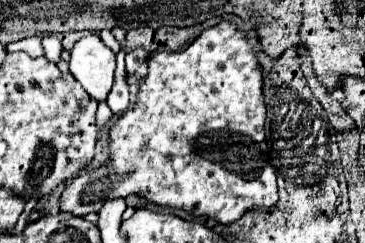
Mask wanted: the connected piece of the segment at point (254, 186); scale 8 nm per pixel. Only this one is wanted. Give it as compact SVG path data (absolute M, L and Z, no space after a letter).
M222 20L220 24L204 30L184 52L160 52L152 54L148 58L148 70L146 76L140 82L140 90L136 96L136 102L114 122L110 128L110 160L98 170L92 172L82 172L76 176L62 192L60 196L60 210L70 212L74 216L86 216L88 212L98 212L106 200L116 200L116 198L128 198L132 194L146 198L152 204L160 206L174 206L182 208L194 216L210 216L220 224L232 224L240 220L246 212L250 210L266 210L278 202L278 186L276 186L276 172L268 162L268 146L266 146L266 136L264 136L264 122L266 122L266 102L262 94L262 70L258 64L258 58L248 44L246 34L228 20Z

